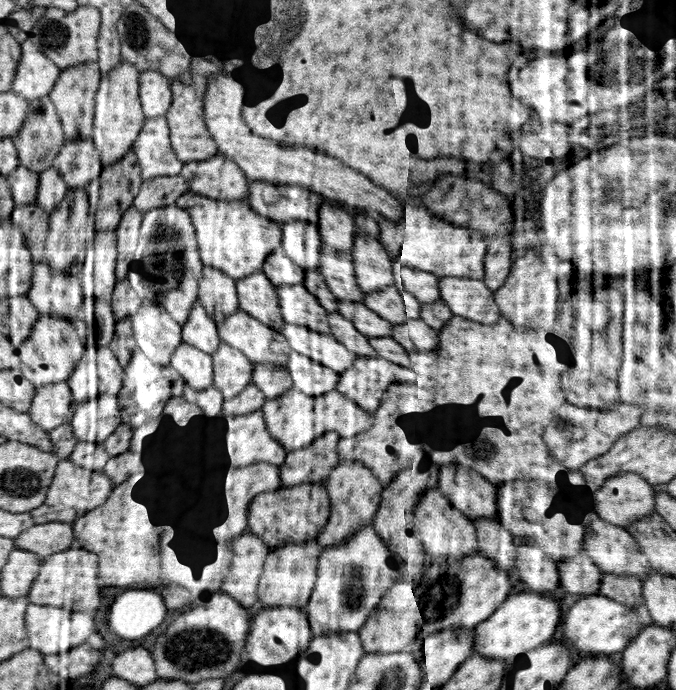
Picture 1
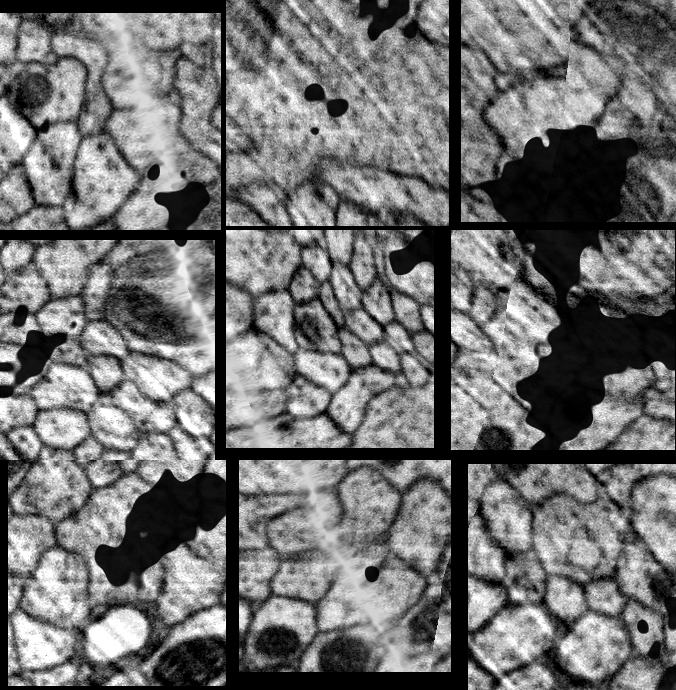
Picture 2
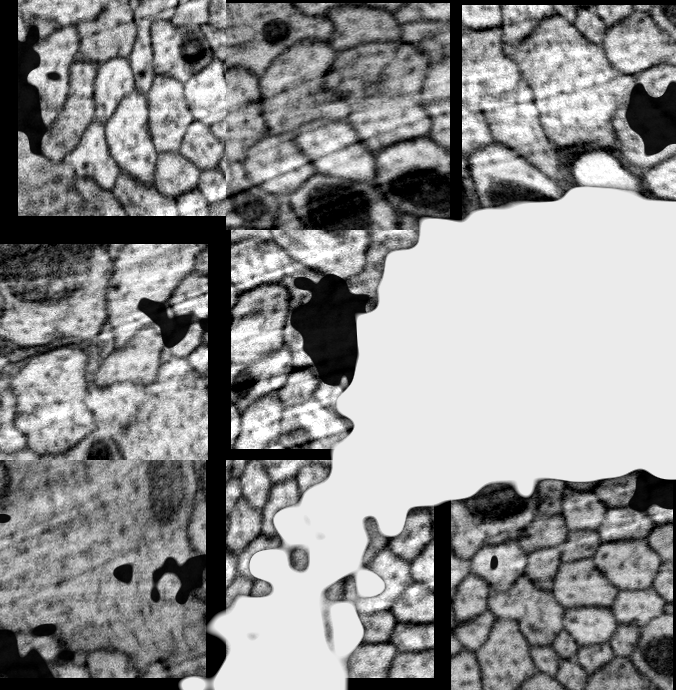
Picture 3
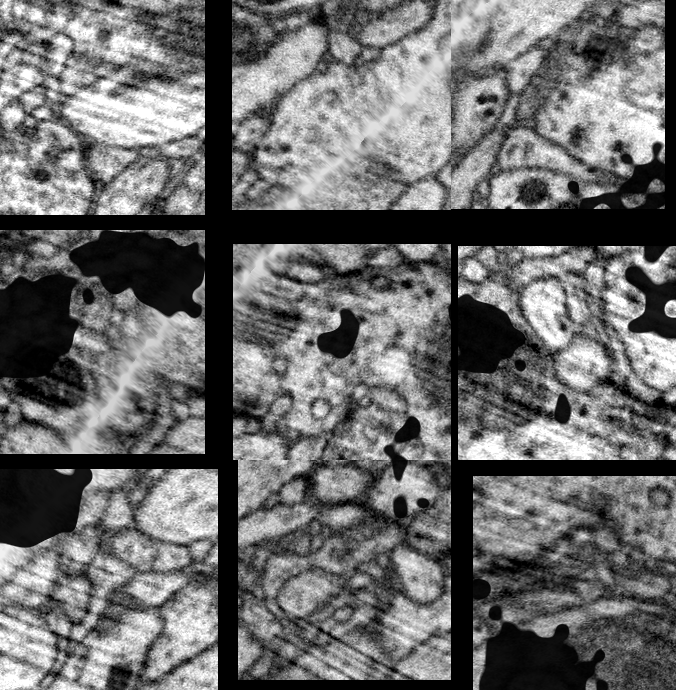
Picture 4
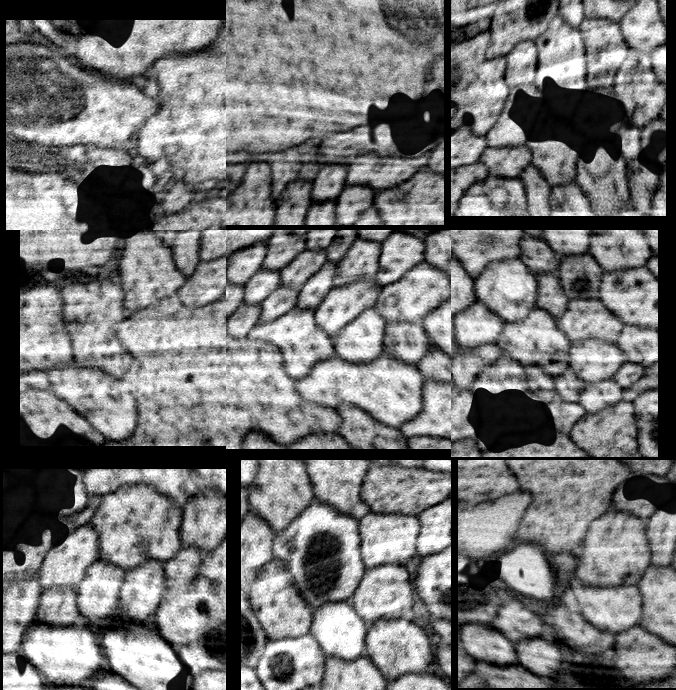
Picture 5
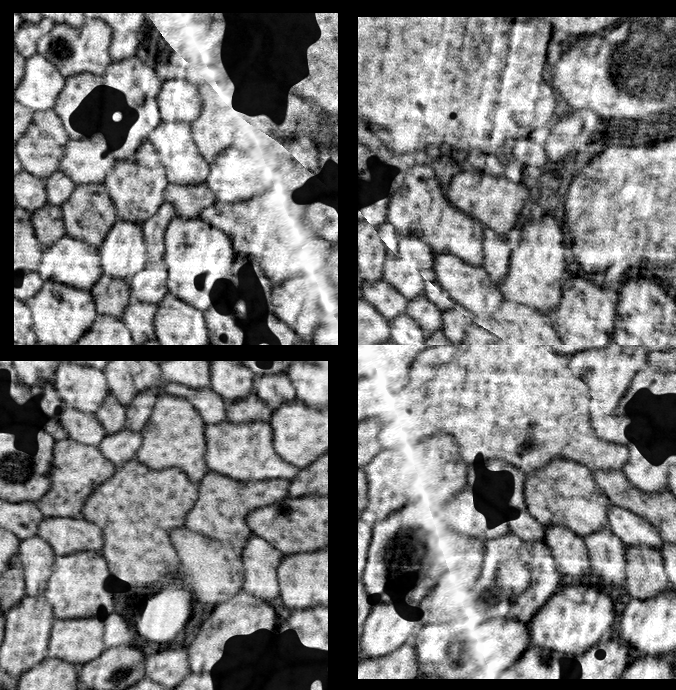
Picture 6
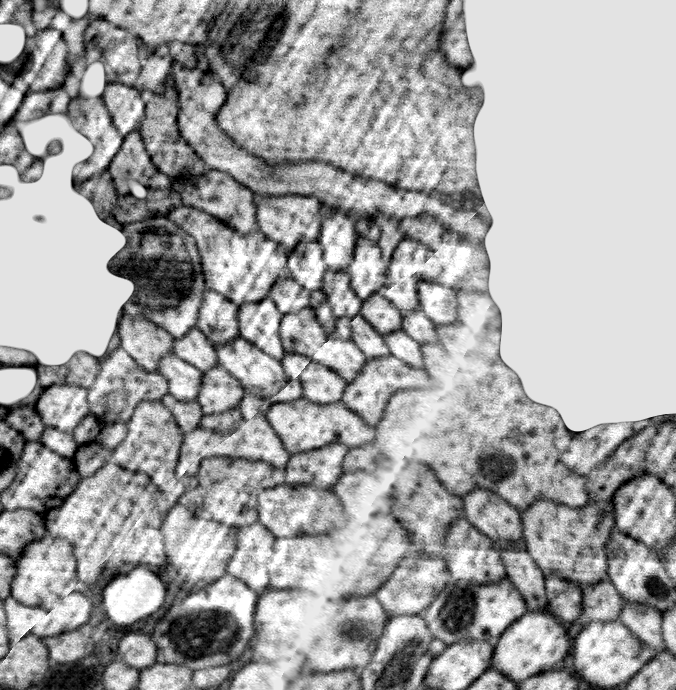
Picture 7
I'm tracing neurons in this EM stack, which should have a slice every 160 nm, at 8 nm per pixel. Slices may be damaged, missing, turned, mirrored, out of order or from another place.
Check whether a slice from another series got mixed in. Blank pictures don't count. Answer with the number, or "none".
4

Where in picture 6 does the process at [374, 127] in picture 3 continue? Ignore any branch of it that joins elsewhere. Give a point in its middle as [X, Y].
[309, 579]

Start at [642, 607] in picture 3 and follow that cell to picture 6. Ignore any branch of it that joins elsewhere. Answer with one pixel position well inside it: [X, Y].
[33, 366]

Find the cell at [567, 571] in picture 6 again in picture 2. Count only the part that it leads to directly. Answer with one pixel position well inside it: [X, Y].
[565, 600]

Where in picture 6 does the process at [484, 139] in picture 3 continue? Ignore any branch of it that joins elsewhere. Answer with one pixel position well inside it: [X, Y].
[261, 560]

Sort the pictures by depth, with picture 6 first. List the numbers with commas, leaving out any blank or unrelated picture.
6, 5, 1, 7, 2, 3

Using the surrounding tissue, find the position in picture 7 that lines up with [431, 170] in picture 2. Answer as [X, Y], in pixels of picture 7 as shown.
[442, 187]

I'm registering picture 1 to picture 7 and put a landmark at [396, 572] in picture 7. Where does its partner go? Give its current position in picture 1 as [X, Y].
[371, 616]

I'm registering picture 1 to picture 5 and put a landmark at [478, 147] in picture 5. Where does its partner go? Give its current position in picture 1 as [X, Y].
[188, 168]

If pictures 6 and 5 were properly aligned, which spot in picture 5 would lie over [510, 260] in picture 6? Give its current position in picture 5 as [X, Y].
[175, 246]

